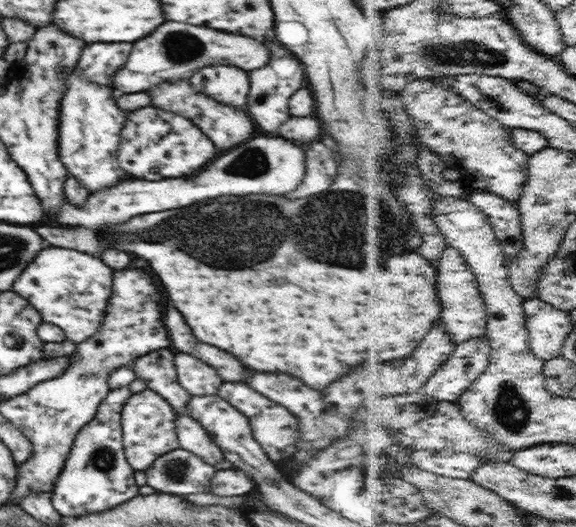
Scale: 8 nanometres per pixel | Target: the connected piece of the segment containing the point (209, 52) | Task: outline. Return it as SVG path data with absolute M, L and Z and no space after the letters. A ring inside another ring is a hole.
M166 22L160 24L160 28L156 28L156 32L152 32L148 38L142 38L138 42L136 52L132 52L126 66L122 66L118 74L114 74L112 84L122 93L137 93L160 82L176 82L182 78L190 78L202 66L218 64L238 66L245 71L256 70L268 64L268 48L240 34Z

